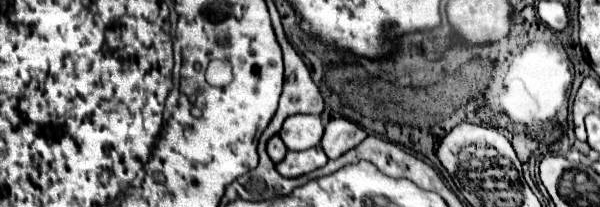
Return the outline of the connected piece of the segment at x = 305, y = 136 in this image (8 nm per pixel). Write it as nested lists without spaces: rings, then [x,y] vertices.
[[[292,115],[280,129],[280,139],[290,151],[304,151],[320,145],[324,127],[318,115]]]

